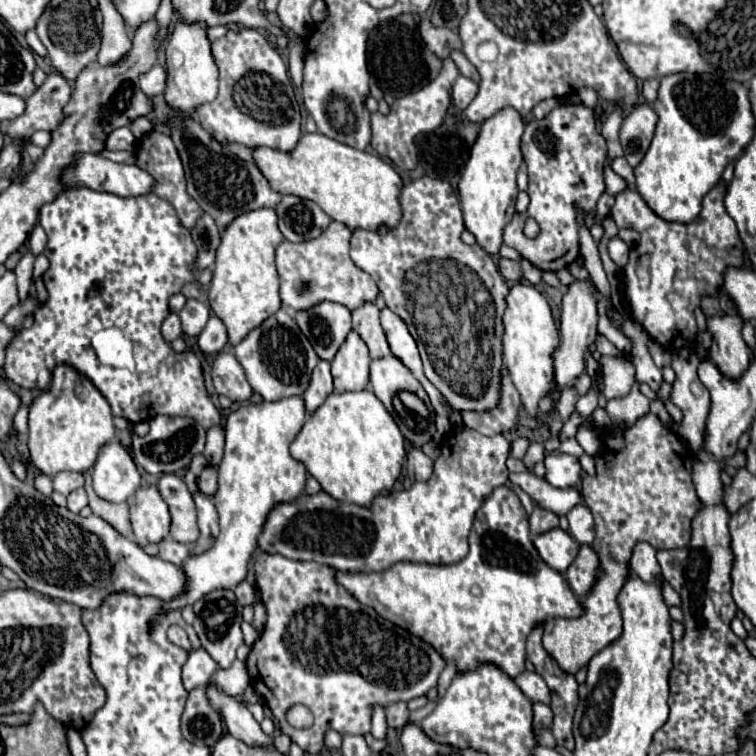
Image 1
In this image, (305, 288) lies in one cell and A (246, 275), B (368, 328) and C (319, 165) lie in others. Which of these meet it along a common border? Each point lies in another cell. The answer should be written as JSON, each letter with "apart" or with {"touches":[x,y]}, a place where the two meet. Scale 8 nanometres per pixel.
{"A":{"touches":[277,273]},"B":{"touches":[362,305]},"C":{"touches":[343,223]}}

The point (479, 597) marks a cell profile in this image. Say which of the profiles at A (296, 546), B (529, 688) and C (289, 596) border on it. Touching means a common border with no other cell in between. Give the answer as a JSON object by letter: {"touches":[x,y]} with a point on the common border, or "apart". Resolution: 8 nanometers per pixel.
{"A":{"touches":[428,563]},"B":{"touches":[521,672]},"C":{"touches":[388,619]}}

